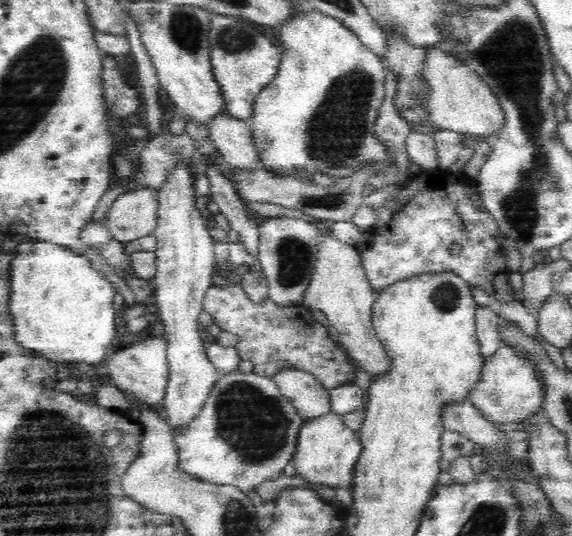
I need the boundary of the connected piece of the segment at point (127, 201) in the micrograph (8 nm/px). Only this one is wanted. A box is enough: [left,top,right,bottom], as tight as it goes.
[107,188,158,241]

